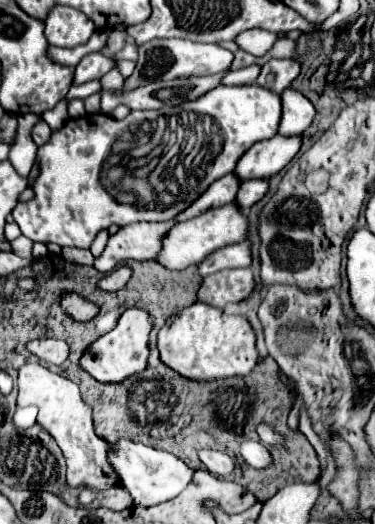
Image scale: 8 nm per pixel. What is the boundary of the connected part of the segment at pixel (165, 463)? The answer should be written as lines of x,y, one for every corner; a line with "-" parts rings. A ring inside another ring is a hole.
126,438
112,444
110,464
114,466
114,470
120,478
120,484
124,482
124,488
134,498
136,506
154,506
154,504
176,498
188,486
188,482
192,480
192,474
194,474
194,470
188,468
178,456
164,452
164,450
156,450
142,442
126,440

